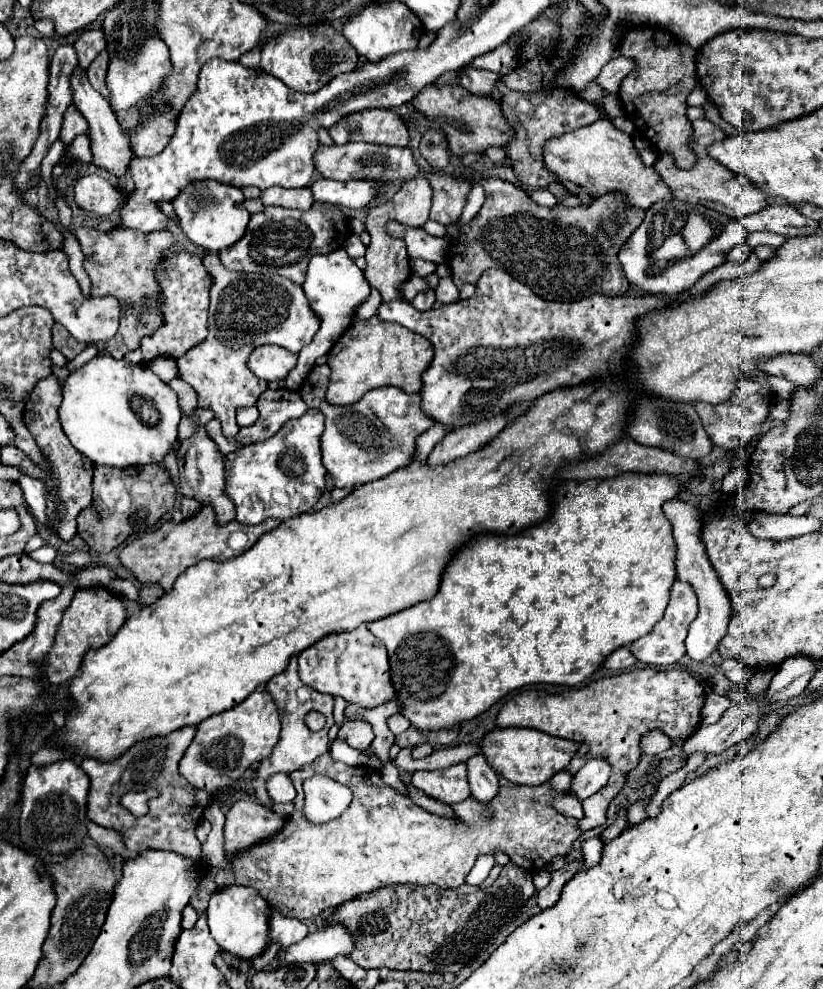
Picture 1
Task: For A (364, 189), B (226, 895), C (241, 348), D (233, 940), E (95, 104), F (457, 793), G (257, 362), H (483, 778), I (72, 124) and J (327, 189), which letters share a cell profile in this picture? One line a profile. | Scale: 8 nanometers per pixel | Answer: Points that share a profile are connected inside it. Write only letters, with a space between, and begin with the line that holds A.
A J
B D
C
E
F
G
H
I

